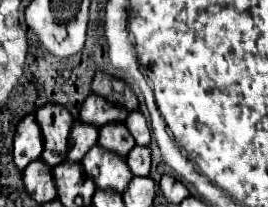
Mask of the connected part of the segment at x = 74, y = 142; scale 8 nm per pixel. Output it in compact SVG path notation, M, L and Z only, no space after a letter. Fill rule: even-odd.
M75 122L69 136L69 152L67 162L81 162L81 158L97 144L97 128L91 124Z

